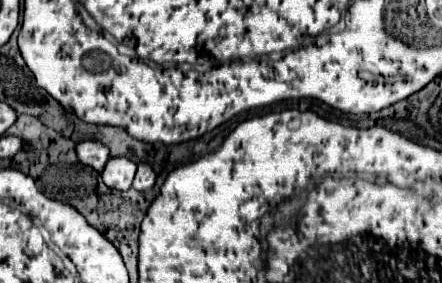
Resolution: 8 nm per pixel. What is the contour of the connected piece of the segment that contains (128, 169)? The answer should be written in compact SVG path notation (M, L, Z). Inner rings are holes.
M112 157L102 171L102 179L110 189L128 191L132 187L134 173L136 173L134 161L130 161L128 157Z

